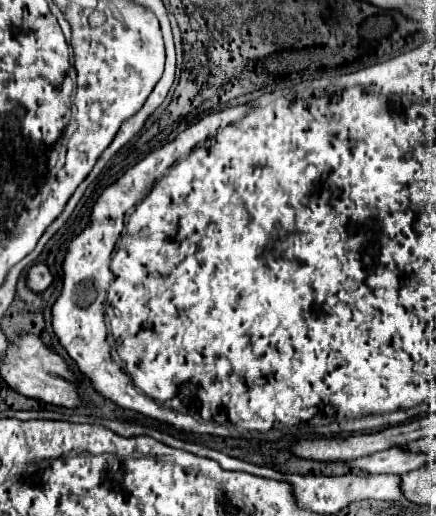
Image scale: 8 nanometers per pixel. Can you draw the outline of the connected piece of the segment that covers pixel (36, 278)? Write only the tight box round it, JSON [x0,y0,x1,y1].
[28,263,54,293]

